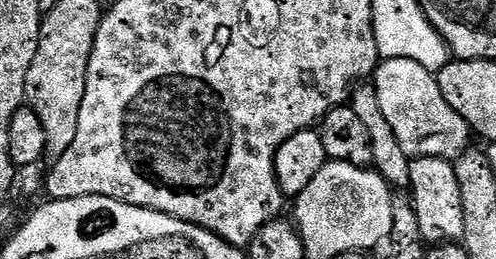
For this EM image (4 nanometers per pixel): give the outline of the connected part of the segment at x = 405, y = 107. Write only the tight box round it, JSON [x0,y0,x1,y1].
[372,59,472,161]

